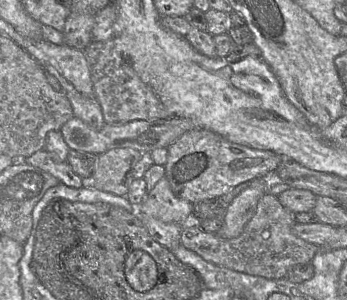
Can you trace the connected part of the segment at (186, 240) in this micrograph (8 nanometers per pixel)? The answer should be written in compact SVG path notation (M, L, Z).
M267 192L259 200L253 217L238 237L224 239L205 232L190 221L182 224L180 244L215 265L266 279L282 279L294 265L310 263L320 249L293 233L295 215L281 205L278 196Z

